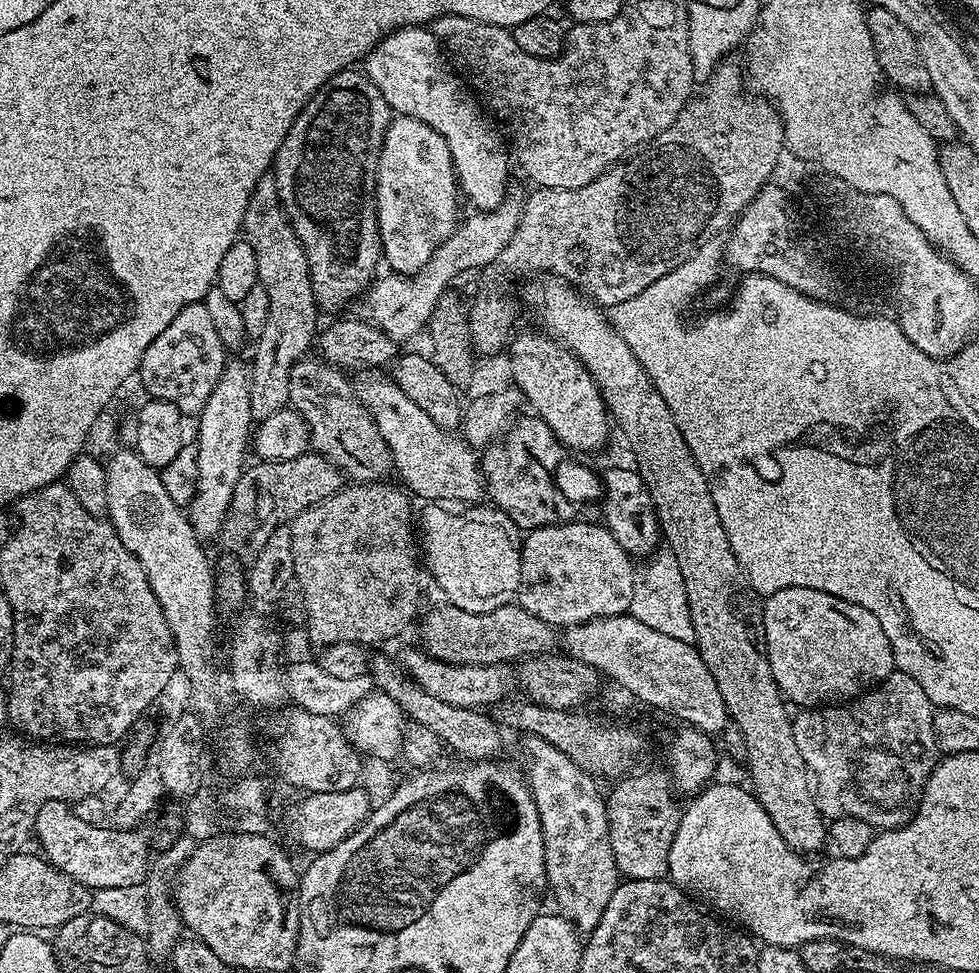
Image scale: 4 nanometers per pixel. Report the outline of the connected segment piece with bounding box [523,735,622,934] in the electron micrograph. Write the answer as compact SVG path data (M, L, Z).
M525 735L524 752L528 755L528 768L526 767L526 787L531 790L534 806L538 810L540 829L544 839L544 878L547 891L552 891L556 899L559 915L564 916L581 933L591 932L602 918L604 908L610 902L610 894L622 882L622 877L610 846L608 833L608 806L605 793L600 793L600 788L594 777L586 770L582 770L558 746L550 746L546 738Z

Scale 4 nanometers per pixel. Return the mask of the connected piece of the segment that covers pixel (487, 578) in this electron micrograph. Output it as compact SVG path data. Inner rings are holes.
M432 502L418 516L418 538L427 573L429 570L451 607L472 614L490 613L513 603L521 584L522 530L499 508L480 507L467 509L464 516Z

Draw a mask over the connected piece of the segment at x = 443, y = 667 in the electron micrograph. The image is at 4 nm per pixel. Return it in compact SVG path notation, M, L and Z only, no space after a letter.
M423 650L406 653L402 664L413 681L426 690L426 694L459 708L483 709L497 704L499 700L511 697L512 687L515 689L518 684L511 667L502 664L447 664Z

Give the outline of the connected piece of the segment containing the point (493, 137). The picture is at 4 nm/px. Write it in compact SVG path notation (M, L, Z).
M417 26L392 32L368 53L362 71L382 90L382 98L386 98L393 113L426 122L430 130L438 130L446 138L459 191L468 195L473 209L489 212L505 203L508 160L510 164L505 141L467 83L454 71L431 30Z

